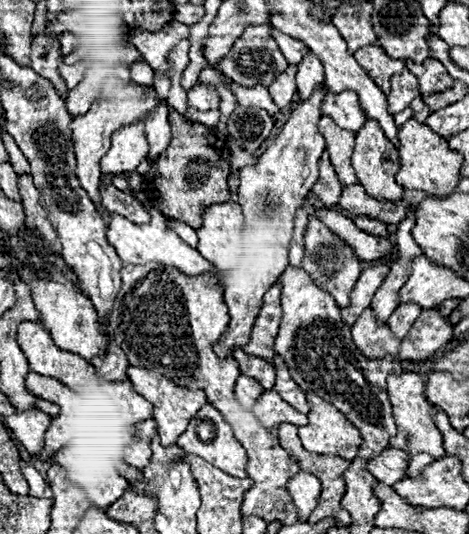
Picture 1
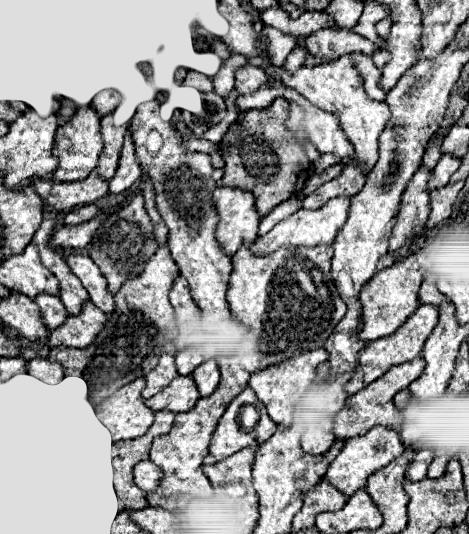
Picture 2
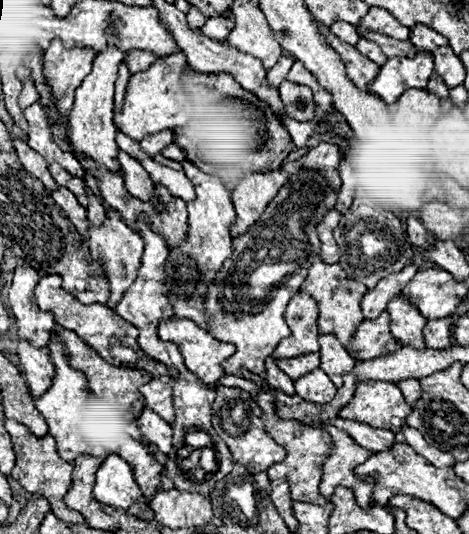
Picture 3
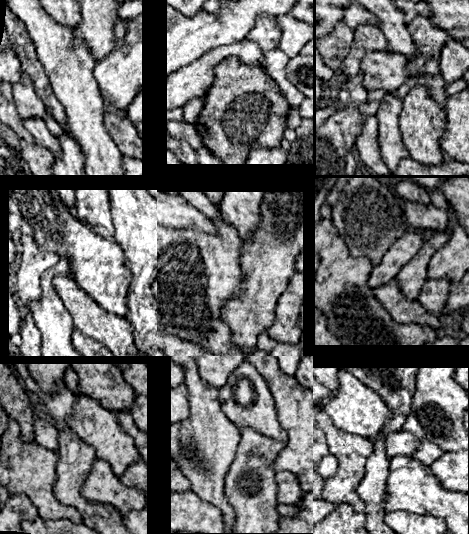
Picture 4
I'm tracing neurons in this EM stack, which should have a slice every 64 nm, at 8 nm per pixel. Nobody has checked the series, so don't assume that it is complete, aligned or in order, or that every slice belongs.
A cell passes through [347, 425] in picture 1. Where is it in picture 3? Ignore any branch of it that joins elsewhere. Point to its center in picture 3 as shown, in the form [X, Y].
[380, 405]

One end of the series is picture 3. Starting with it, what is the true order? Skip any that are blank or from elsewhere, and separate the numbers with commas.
3, 4, 2, 1

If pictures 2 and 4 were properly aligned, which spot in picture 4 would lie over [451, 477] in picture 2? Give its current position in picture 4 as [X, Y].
[14, 444]

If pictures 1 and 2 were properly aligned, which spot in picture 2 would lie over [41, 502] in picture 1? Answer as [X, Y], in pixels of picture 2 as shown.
[411, 487]

